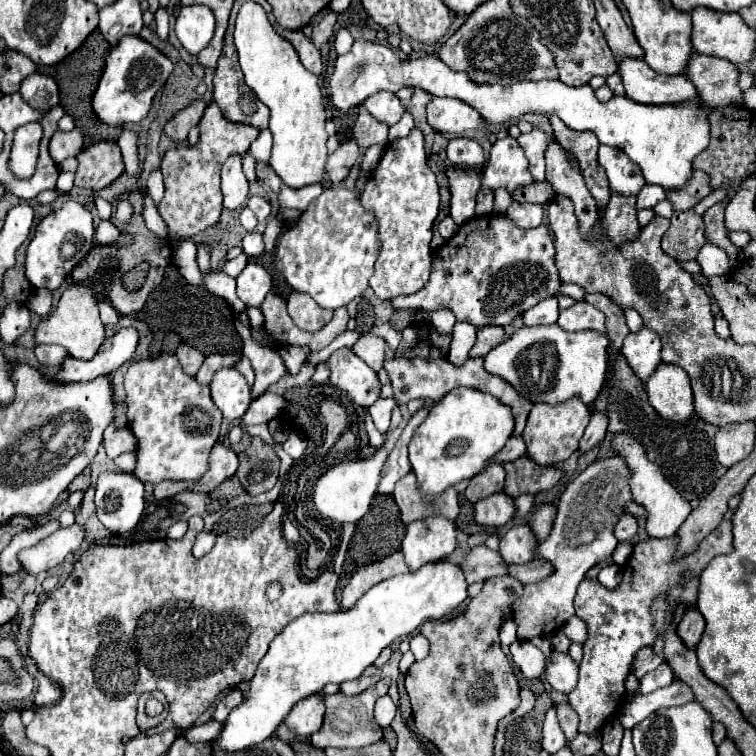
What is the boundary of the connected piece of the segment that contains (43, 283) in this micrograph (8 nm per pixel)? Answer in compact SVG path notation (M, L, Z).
M76 201L64 203L62 209L56 209L50 215L46 215L36 227L36 233L28 245L26 255L28 281L34 287L46 287L50 291L58 289L62 281L74 271L74 267L84 259L84 255L92 249L94 245L92 239L94 239L94 225L90 211Z

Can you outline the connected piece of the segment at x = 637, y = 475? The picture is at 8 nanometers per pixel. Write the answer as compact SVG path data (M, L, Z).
M616 433L612 439L610 439L610 449L614 451L614 455L618 455L626 467L630 469L630 479L628 479L628 485L630 485L630 491L632 491L632 497L634 501L646 509L646 533L650 537L668 537L668 535L674 535L680 525L686 521L686 517L692 513L692 507L690 503L678 493L678 489L668 483L668 479L664 477L662 469L658 465L654 465L648 457L646 457L646 447L640 439L636 439L634 435L630 433Z

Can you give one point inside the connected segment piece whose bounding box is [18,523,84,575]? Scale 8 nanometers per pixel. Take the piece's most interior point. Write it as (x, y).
(47, 554)

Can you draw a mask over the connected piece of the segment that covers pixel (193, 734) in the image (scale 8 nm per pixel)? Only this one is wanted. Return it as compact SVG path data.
M210 719L208 723L204 723L204 725L194 725L194 727L190 727L188 731L186 731L186 737L188 737L188 741L200 741L200 743L208 743L208 741L212 741L216 735L218 735L218 729L220 729L220 723L218 721L214 721L214 719Z

